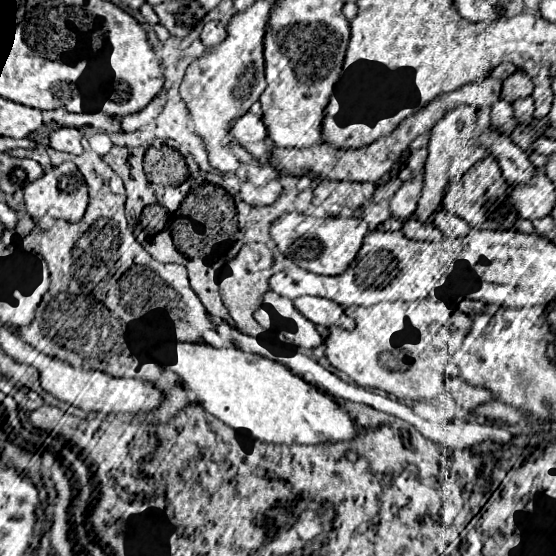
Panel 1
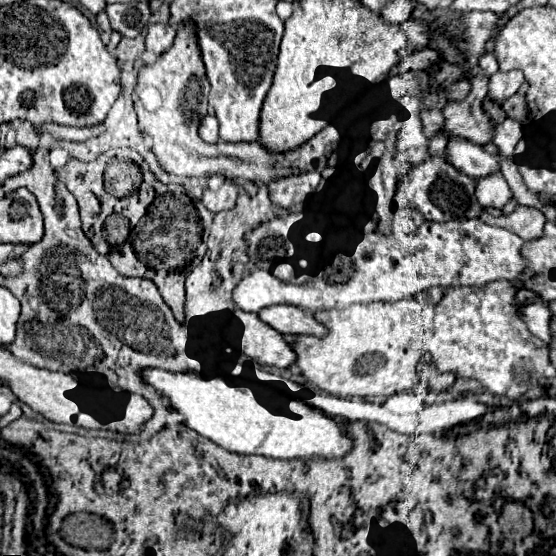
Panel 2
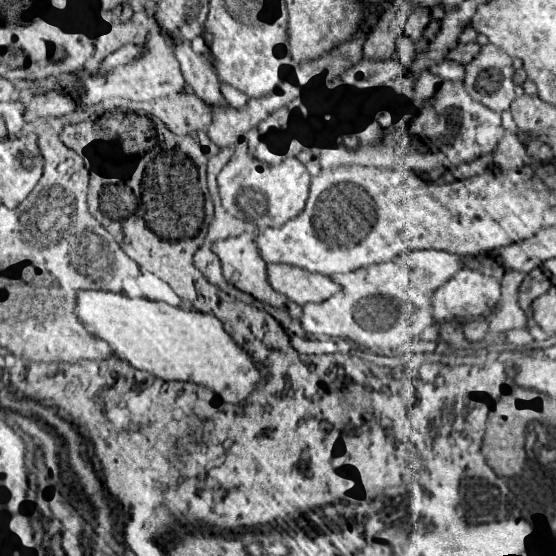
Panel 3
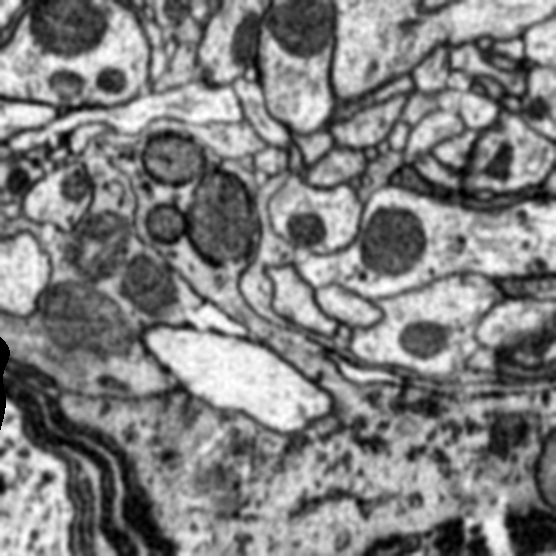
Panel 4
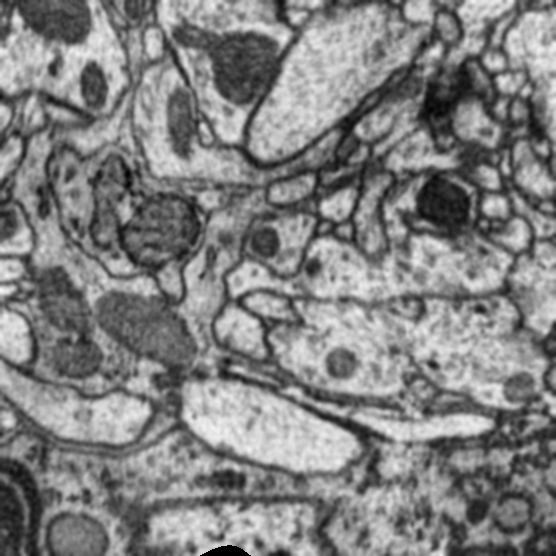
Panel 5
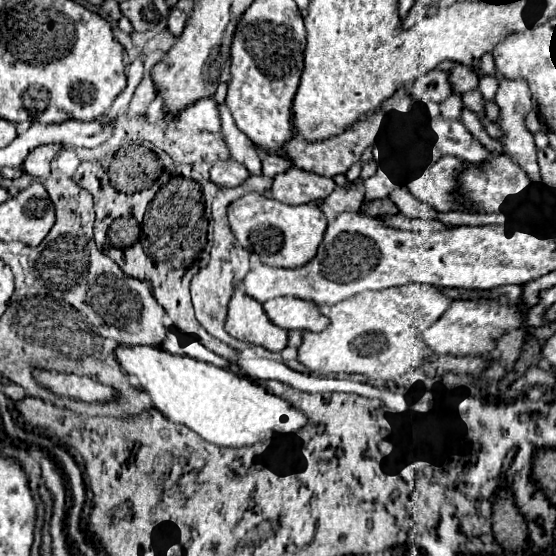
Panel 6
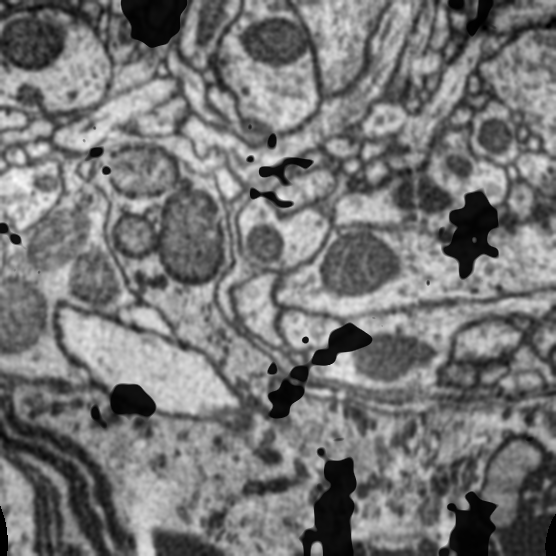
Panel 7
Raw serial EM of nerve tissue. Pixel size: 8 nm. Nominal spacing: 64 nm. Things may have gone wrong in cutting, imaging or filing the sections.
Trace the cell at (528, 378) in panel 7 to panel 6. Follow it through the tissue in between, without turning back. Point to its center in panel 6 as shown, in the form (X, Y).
(537, 376)

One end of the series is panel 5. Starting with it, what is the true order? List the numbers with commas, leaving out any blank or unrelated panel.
5, 2, 1, 6, 4, 3, 7

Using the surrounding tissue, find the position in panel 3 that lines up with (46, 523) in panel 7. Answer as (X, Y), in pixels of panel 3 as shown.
(42, 479)

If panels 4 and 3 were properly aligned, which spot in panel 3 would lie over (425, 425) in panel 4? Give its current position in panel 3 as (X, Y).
(373, 399)

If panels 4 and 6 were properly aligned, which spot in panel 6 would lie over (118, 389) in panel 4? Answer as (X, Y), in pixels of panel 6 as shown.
(79, 389)

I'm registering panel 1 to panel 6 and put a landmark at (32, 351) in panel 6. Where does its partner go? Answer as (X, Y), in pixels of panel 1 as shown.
(50, 355)

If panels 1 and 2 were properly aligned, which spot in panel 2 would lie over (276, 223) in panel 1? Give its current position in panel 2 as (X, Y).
(241, 226)

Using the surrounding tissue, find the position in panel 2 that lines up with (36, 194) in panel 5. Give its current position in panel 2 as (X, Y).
(43, 188)

